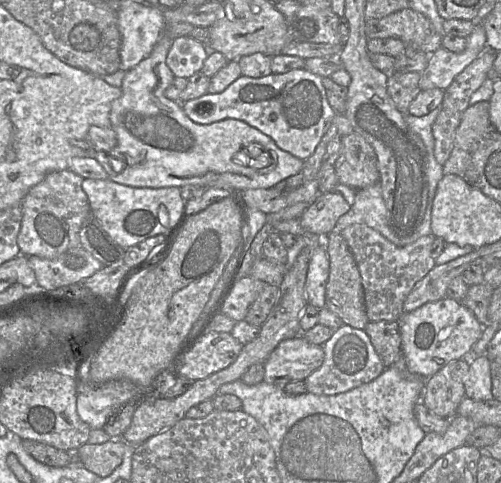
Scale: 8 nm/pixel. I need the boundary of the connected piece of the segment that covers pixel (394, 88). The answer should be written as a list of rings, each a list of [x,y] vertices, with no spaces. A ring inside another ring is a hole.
[[[395,72],[386,74],[388,74],[387,92],[389,96],[400,112],[409,113],[408,107],[410,103],[421,91],[419,86],[421,73]]]

